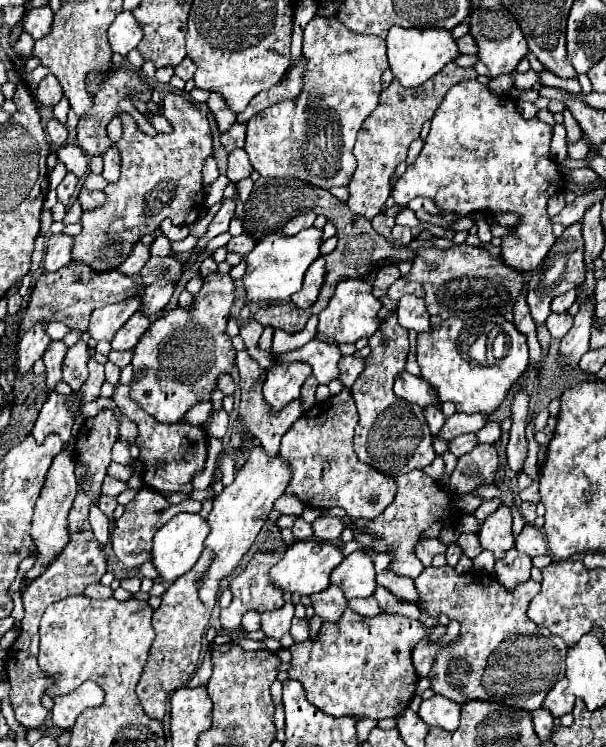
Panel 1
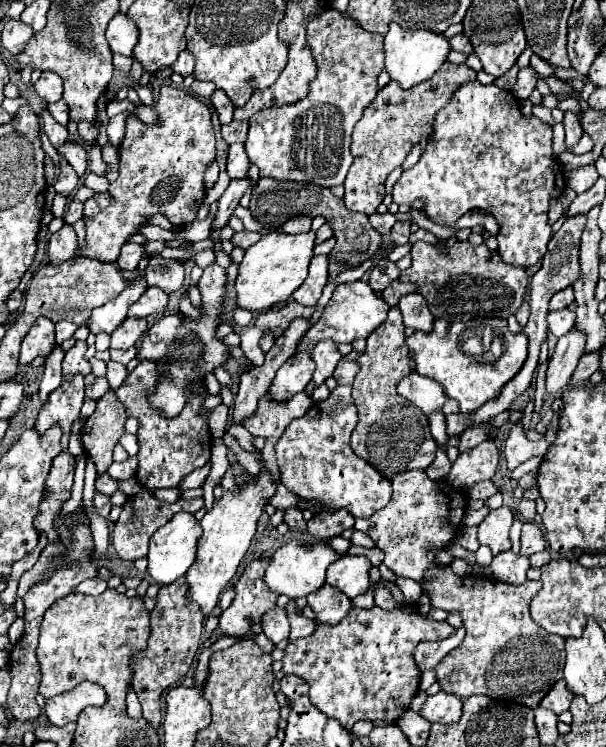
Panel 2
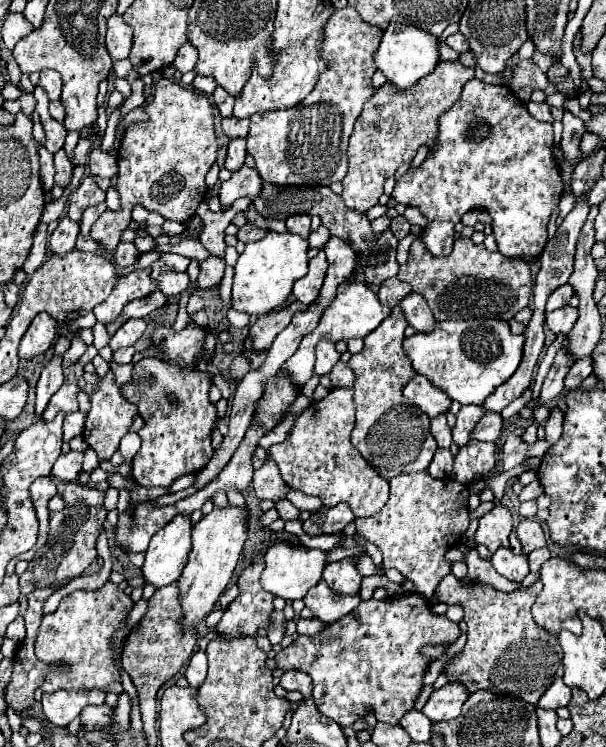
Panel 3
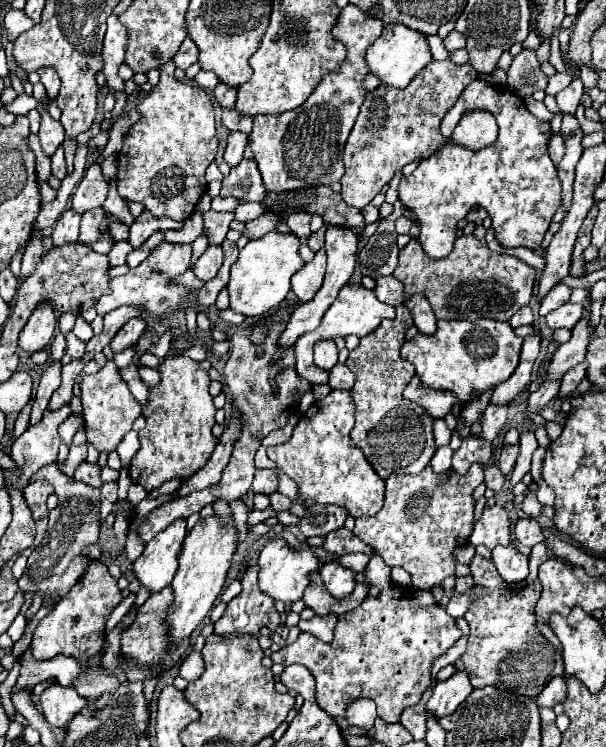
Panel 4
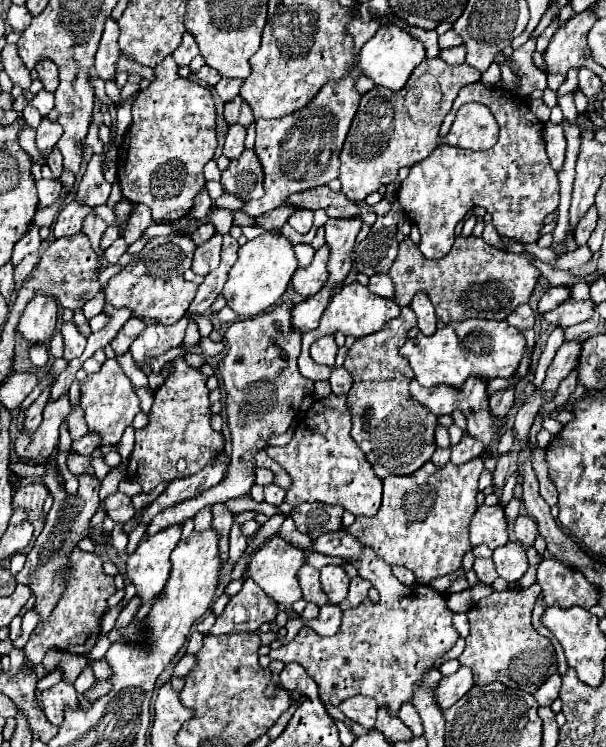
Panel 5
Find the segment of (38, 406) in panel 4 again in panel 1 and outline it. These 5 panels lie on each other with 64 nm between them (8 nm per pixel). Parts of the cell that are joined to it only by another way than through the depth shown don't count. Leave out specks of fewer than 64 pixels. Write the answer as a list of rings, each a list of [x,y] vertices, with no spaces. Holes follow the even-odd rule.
[[[52,342],[48,346],[48,352],[44,354],[46,364],[46,392],[52,392],[56,384],[62,380],[62,360],[66,356],[66,344],[64,342]]]

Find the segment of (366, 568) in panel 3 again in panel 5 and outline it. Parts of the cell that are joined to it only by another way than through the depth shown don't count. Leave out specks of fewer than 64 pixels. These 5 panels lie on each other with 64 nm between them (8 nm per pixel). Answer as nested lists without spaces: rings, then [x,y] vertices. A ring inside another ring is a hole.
[[[304,550],[304,554],[308,556],[308,564],[314,566],[314,568],[322,568],[326,564],[344,564],[346,560],[344,558],[330,558],[330,556],[324,556],[320,552],[314,552],[314,550]]]

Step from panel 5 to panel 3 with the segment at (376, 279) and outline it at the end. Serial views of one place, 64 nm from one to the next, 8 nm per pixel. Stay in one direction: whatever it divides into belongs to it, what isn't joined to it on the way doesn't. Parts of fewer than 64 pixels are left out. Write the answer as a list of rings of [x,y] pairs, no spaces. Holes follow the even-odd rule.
[[[388,278],[388,280],[384,280],[384,282],[380,284],[380,288],[378,288],[378,300],[380,300],[382,304],[390,306],[390,308],[392,308],[392,306],[398,306],[408,294],[410,294],[408,284],[400,282],[398,278]]]

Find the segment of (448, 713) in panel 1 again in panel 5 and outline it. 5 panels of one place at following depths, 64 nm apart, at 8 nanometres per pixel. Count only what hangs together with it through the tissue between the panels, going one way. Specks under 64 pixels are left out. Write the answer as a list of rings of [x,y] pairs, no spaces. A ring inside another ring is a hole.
[[[460,666],[458,672],[444,676],[436,688],[436,702],[440,704],[440,708],[448,708],[452,706],[456,700],[460,700],[460,696],[464,696],[468,692],[468,688],[474,686],[472,680],[472,670],[466,666]]]

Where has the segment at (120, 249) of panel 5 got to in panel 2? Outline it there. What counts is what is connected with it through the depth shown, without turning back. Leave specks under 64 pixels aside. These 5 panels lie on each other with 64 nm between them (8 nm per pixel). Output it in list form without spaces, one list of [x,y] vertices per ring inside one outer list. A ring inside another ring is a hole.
[[[126,242],[126,244],[122,246],[122,252],[120,252],[116,264],[118,264],[120,270],[136,270],[142,254],[144,254],[144,248],[142,248],[140,244]]]

